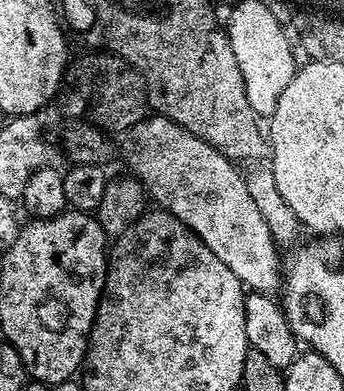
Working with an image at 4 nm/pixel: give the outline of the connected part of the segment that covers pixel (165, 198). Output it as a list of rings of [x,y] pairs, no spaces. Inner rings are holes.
[[[157,114],[147,115],[136,126],[132,126],[130,131],[125,133],[126,140],[120,144],[120,156],[126,159],[126,164],[130,167],[129,175],[137,180],[143,188],[146,189],[149,199],[154,200],[159,209],[170,212],[176,218],[180,218],[180,222],[184,222],[184,226],[188,226],[200,238],[200,242],[204,242],[204,246],[208,246],[208,250],[212,250],[212,254],[216,254],[216,258],[220,258],[220,262],[224,262],[224,266],[228,266],[228,270],[232,270],[232,274],[236,274],[236,278],[240,278],[243,286],[249,289],[250,292],[261,292],[263,294],[274,294],[281,289],[284,279],[284,268],[280,263],[280,256],[278,260],[278,252],[280,252],[279,245],[275,244],[272,234],[268,230],[268,222],[264,222],[264,218],[260,215],[260,209],[256,207],[256,202],[252,202],[252,194],[248,194],[248,186],[246,185],[246,177],[240,171],[238,173],[239,165],[228,159],[224,154],[220,154],[220,150],[216,150],[212,146],[208,146],[208,142],[204,142],[200,138],[196,138],[196,134],[192,134],[188,130],[184,130],[176,122],[172,122],[166,116]]]

